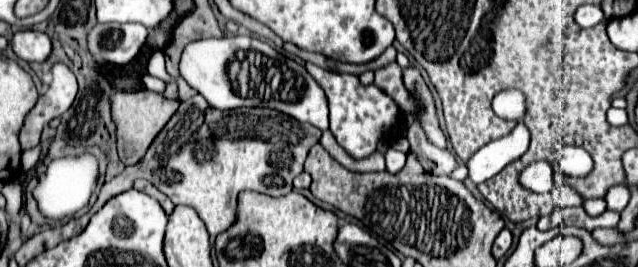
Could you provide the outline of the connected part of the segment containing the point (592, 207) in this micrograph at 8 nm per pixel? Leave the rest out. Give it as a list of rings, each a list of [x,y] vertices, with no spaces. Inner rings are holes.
[[[594,198],[594,200],[584,200],[582,208],[590,214],[590,216],[598,216],[606,210],[606,202],[602,198]]]

